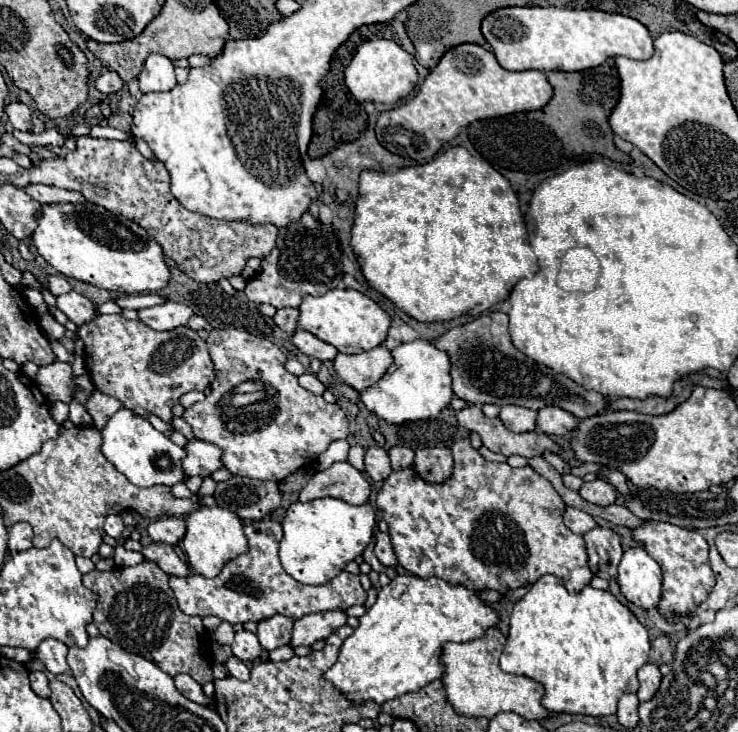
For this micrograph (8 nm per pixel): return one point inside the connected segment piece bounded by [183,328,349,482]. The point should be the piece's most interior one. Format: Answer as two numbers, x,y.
268,427

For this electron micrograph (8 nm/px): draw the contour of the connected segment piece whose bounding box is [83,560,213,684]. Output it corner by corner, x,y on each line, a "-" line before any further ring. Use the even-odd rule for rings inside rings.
141,562
131,568
115,568
109,572
87,572
83,584
99,596
93,622
101,636
119,644
131,654
139,654
155,662
169,676
189,674
199,684
213,680
209,664
209,634
199,616
187,616
179,610
169,576
155,562

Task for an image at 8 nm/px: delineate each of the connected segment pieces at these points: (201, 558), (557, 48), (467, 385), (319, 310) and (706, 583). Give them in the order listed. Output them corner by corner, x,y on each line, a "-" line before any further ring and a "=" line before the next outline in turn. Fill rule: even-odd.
203,506
197,512
189,514
185,522
187,522
187,534
179,542
179,546
187,554
187,562
195,574
201,574
205,578
215,578
229,560
233,560
249,550
249,542
243,532
241,518
227,508
=
499,8
485,16
481,24
485,40
491,44
497,62
505,70
561,70
577,72
601,66
607,58
625,56
647,60
653,56
649,30
623,14
573,8
=
489,312
487,316
479,316
463,326
455,326
447,330
441,338
435,340
435,346
445,350
451,358
451,376
453,376
453,392
463,398
467,404
517,404
533,410
541,410
543,406
559,406
579,420
591,418
595,414
603,414
609,410
611,398
585,390
571,378
557,374
555,370
537,364
537,374
533,360
521,354
511,338
509,338
509,316
503,312
=
335,288
323,296
307,294
303,296
299,310
301,310
297,320
299,328
333,344
343,354
359,354
375,346
381,346
391,326
391,316
375,300
349,288
=
645,522
641,528
633,530
633,536
663,570
663,594
657,608
665,618
683,618
707,600
707,594
715,586
715,574
707,558
709,544
697,530
679,528
665,522

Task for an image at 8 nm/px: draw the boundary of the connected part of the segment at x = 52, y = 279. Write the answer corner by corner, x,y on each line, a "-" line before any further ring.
59,274
47,276
47,288
51,290
53,296
59,296
59,294
67,294
67,292
71,292
71,284
67,282
67,278
63,278
63,276
59,276

